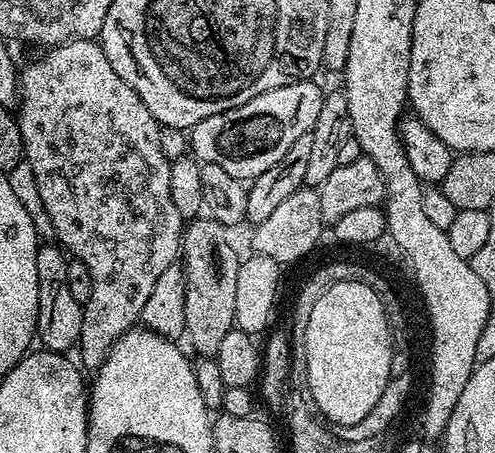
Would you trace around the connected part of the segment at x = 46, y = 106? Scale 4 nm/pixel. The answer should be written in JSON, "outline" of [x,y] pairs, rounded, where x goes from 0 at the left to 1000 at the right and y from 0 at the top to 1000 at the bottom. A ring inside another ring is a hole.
{"outline":[[[176,84],[156,93],[129,93],[123,102],[107,102],[89,115],[81,137],[61,139],[51,155],[46,148],[38,157],[36,170],[40,177],[36,267],[44,291],[44,318],[48,320],[48,355],[57,358],[69,375],[71,404],[77,411],[77,426],[85,437],[93,470],[101,477],[111,532],[152,576],[174,583],[174,592],[182,592],[186,642],[182,645],[182,662],[166,669],[170,704],[166,706],[158,775],[162,773],[164,790],[160,797],[172,810],[178,806],[186,821],[194,821],[218,792],[218,781],[224,779],[238,748],[283,711],[283,691],[287,680],[295,680],[295,662],[303,653],[303,642],[311,638],[311,625],[319,618],[319,609],[327,609],[327,600],[335,600],[335,592],[358,585],[360,572],[366,567],[368,483],[360,459],[352,459],[352,439],[343,433],[343,371],[347,360],[335,353],[335,344],[327,344],[327,318],[319,318],[323,272],[307,254],[303,238],[295,238],[295,230],[287,230],[279,203],[271,203],[271,194],[263,194],[263,185],[255,185],[255,177],[246,177],[246,168],[238,168],[238,159],[230,159],[222,132],[214,132],[214,115],[204,106],[200,91]]]}

